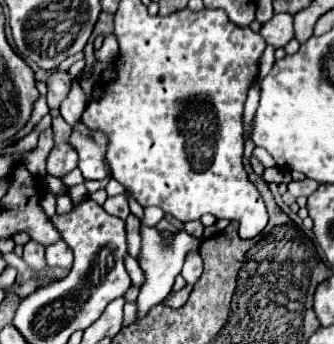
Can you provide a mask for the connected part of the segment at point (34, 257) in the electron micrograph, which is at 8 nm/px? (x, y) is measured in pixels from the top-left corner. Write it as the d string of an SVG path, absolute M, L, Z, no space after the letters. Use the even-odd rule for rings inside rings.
M29 240L25 246L23 246L23 260L33 266L35 270L41 270L45 266L45 246L35 242L35 240Z

